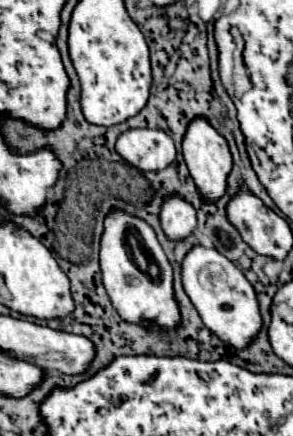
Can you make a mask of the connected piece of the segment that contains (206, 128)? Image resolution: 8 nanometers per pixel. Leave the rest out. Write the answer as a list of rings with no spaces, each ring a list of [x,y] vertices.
[[[196,117],[190,121],[184,139],[182,139],[182,155],[184,161],[190,169],[192,179],[196,181],[196,187],[200,189],[200,193],[204,193],[204,197],[208,197],[208,201],[216,201],[218,197],[222,197],[224,189],[226,189],[226,177],[232,169],[232,155],[228,149],[228,141],[212,127],[212,123],[204,117]]]

